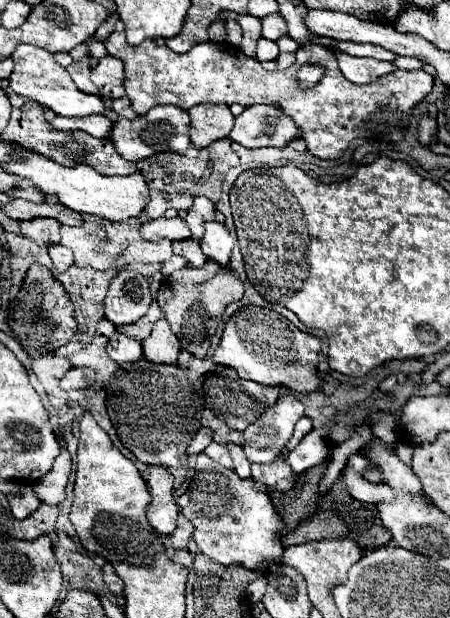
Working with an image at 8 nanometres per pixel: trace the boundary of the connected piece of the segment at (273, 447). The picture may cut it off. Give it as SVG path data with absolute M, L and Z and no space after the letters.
M283 395L243 431L245 443L241 449L247 461L273 463L277 457L281 457L299 417L303 417L303 403L295 395Z

